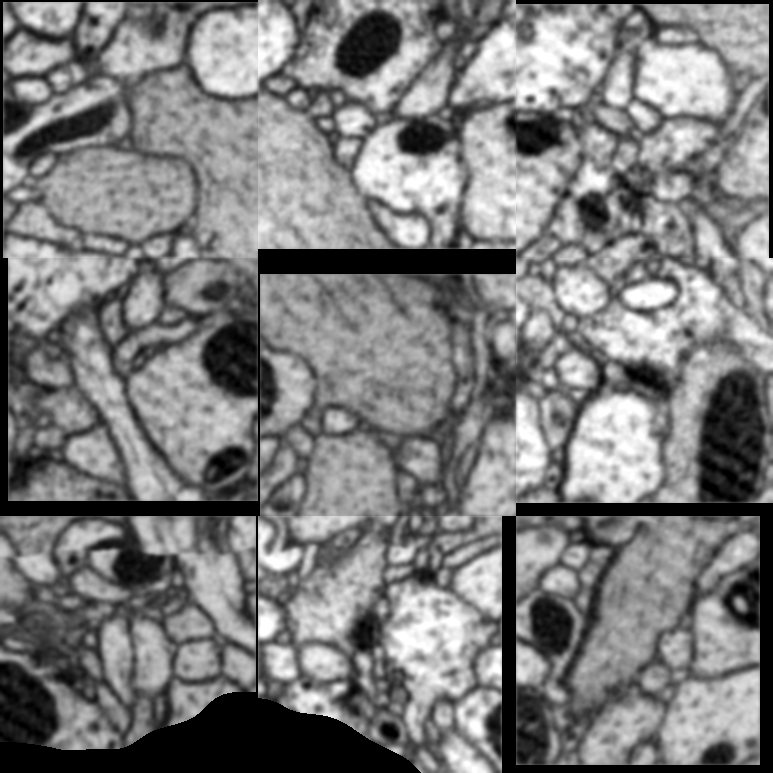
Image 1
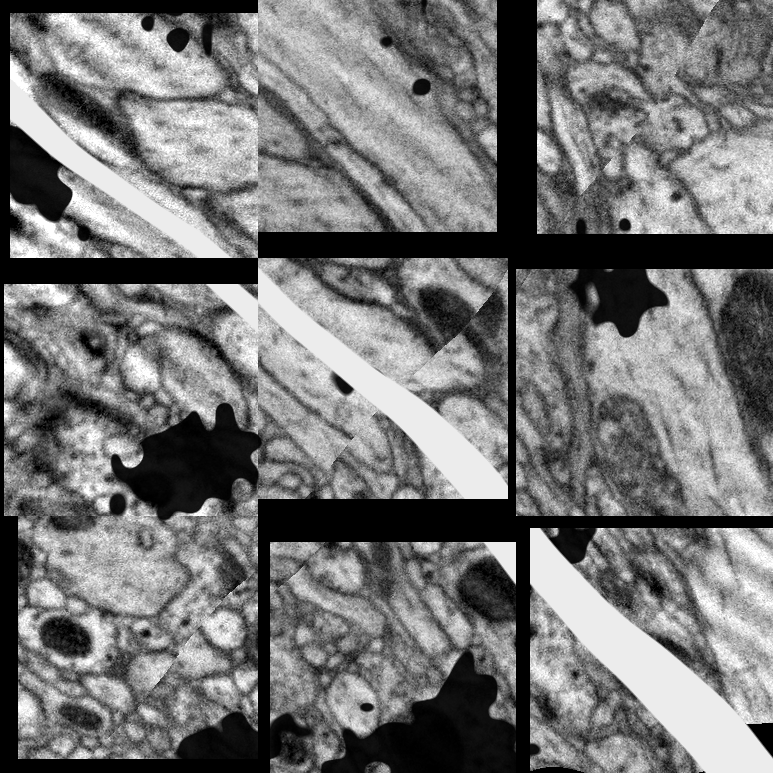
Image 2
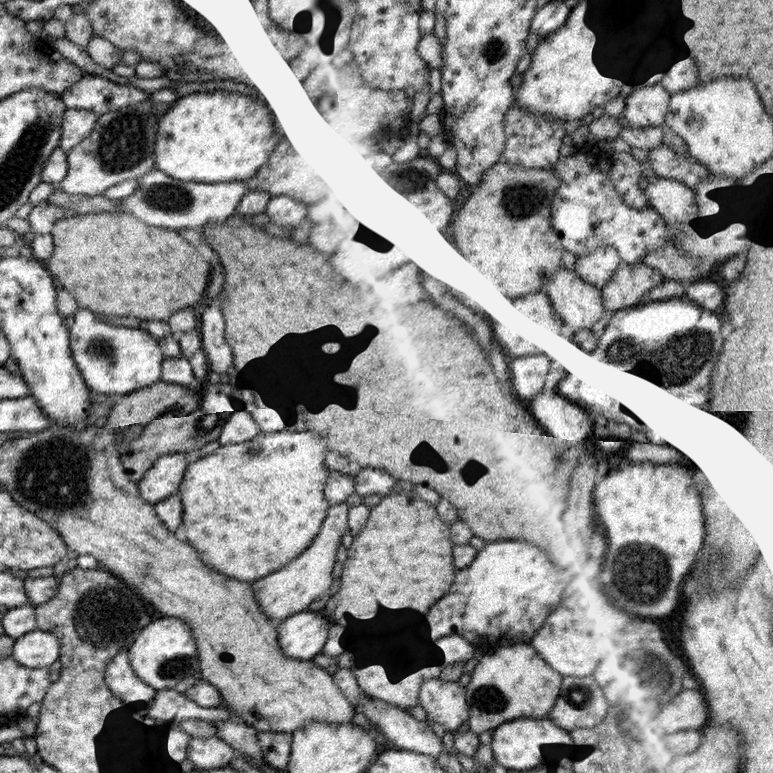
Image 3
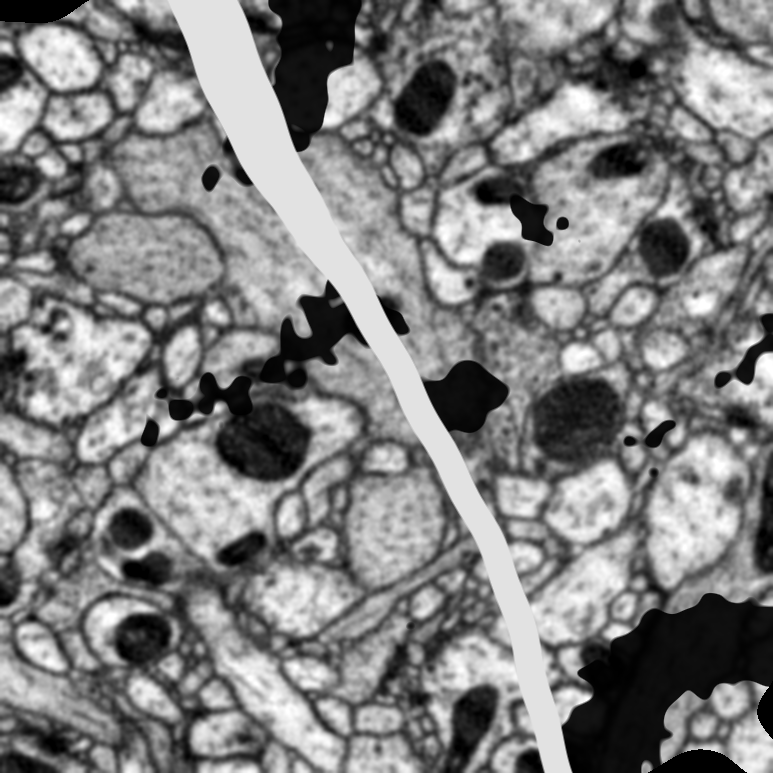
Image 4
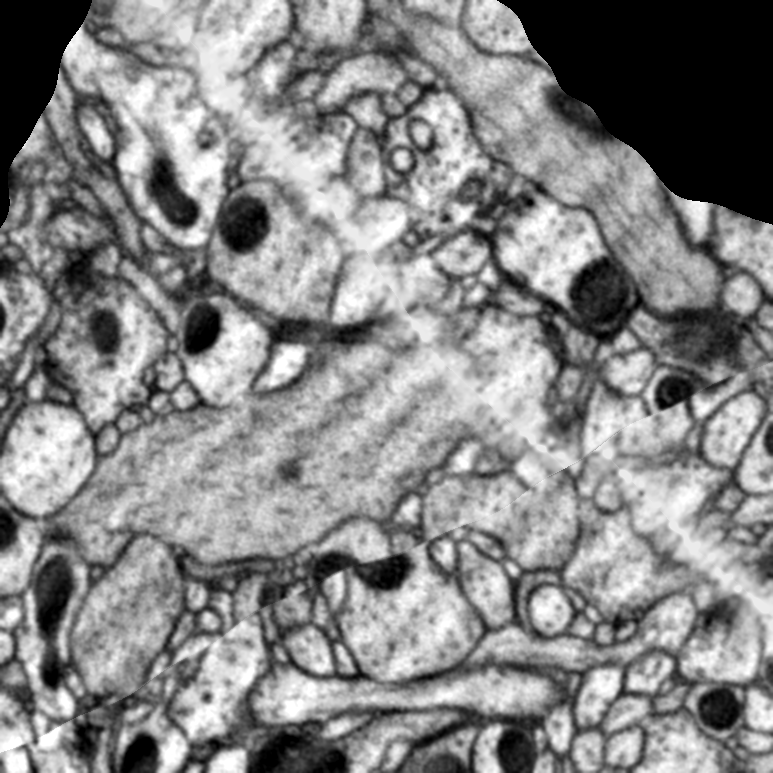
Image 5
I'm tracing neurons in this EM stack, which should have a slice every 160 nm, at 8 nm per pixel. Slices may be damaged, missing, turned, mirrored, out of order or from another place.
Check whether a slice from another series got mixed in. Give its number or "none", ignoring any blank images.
2

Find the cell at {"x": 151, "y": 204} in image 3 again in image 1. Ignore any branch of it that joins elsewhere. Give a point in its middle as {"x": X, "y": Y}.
{"x": 96, "y": 114}

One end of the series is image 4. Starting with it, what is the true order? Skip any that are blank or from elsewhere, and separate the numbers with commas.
4, 1, 5, 3

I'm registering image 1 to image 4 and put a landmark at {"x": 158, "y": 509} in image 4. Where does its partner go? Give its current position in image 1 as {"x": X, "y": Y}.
{"x": 139, "y": 423}

